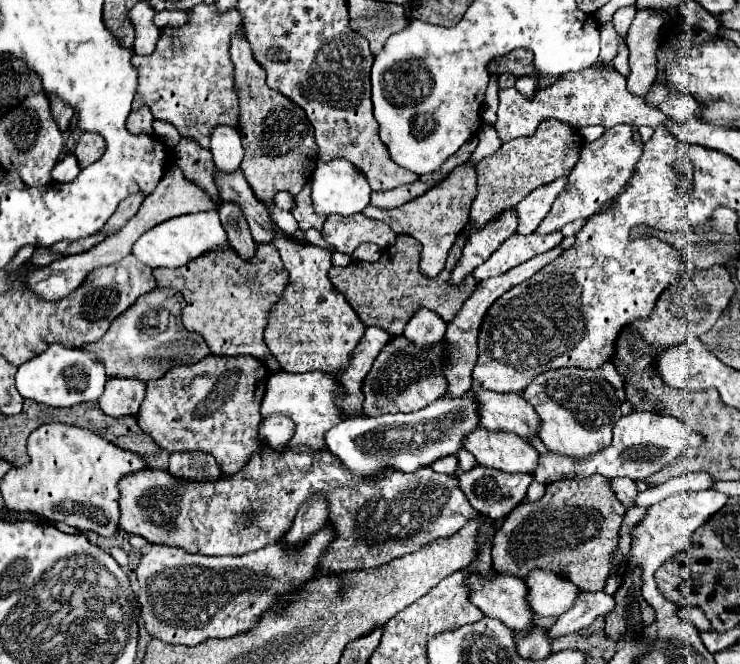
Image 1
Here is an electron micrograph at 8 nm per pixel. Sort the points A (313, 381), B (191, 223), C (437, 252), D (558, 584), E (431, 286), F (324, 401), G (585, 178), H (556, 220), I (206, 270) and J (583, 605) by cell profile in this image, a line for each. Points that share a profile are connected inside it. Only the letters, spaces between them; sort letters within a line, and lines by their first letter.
A F
B
C
D
E
G H
I
J

